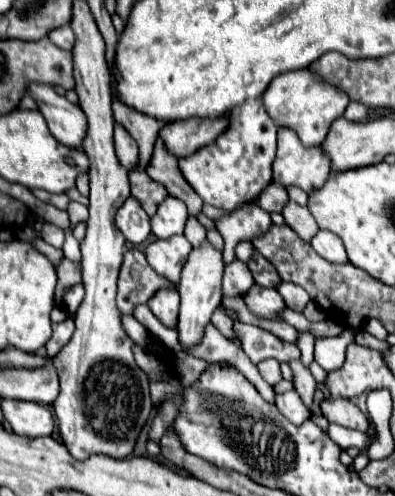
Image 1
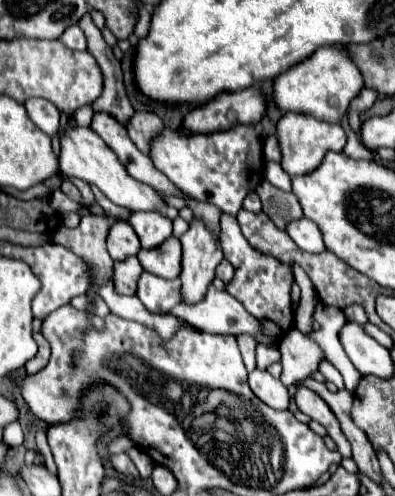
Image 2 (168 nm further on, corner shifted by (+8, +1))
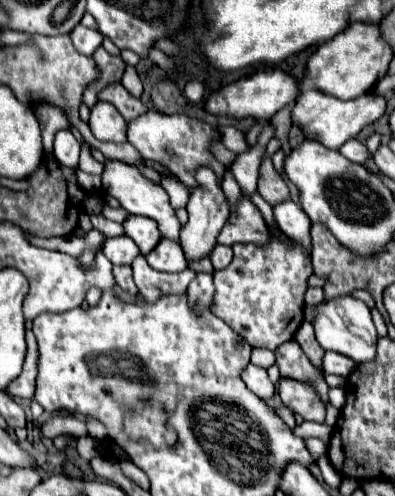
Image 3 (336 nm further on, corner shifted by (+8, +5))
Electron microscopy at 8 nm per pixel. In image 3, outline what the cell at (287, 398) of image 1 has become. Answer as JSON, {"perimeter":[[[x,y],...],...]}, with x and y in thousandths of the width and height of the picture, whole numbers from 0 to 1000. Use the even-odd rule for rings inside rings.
{"perimeter":[[[628,734],[613,750],[618,774],[663,806],[684,806],[694,798],[694,774],[678,766],[678,750],[643,734]]]}

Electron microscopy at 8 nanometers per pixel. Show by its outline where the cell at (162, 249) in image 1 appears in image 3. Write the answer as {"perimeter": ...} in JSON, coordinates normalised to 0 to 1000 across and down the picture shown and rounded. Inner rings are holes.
{"perimeter":[[[410,480],[400,496],[370,516],[370,524],[390,544],[405,544],[405,548],[456,548],[476,540],[461,496],[430,480]]]}

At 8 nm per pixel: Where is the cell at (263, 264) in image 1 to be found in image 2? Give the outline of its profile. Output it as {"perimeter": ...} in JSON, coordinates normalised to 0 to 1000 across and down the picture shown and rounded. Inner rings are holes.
{"perimeter":[[[597,250],[567,266],[537,270],[456,270],[441,258],[415,258],[385,278],[380,306],[390,335],[430,359],[466,391],[552,415],[562,427],[597,435],[613,403],[653,375],[668,347],[668,306],[653,254]]]}

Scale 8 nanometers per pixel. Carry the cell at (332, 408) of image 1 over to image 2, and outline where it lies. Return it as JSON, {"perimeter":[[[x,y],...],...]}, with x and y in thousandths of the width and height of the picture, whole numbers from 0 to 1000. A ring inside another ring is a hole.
{"perimeter":[[[749,782],[744,810],[749,810],[749,819],[754,819],[759,831],[770,831],[775,839],[785,839],[790,847],[810,851],[825,863],[825,871],[851,891],[851,903],[856,903],[856,911],[871,923],[891,919],[886,915],[886,895],[881,895],[876,879],[866,875],[861,855],[851,851],[851,839],[841,835],[841,827],[830,823],[830,815],[820,815],[820,806],[800,790],[785,790],[780,782]]]}

